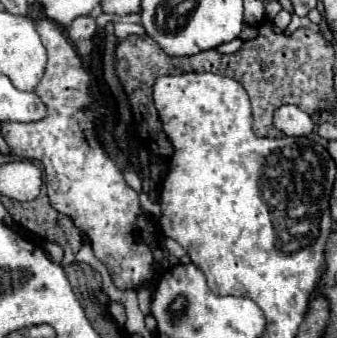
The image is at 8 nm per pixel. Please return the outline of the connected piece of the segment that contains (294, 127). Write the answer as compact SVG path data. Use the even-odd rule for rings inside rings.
M281 105L277 111L275 111L275 117L273 117L273 123L279 131L283 131L285 135L309 135L313 131L313 121L311 117L295 107L295 105Z

